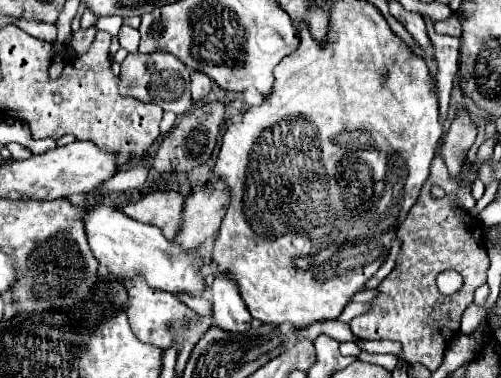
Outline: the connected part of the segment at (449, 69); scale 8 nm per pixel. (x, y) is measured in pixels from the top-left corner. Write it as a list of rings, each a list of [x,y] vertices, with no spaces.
[[[423,16],[429,40],[435,48],[433,60],[437,62],[437,94],[439,94],[439,115],[442,120],[447,118],[449,110],[449,98],[453,88],[453,78],[457,72],[457,60],[459,60],[459,38],[453,36],[439,36],[432,27],[432,20]]]

